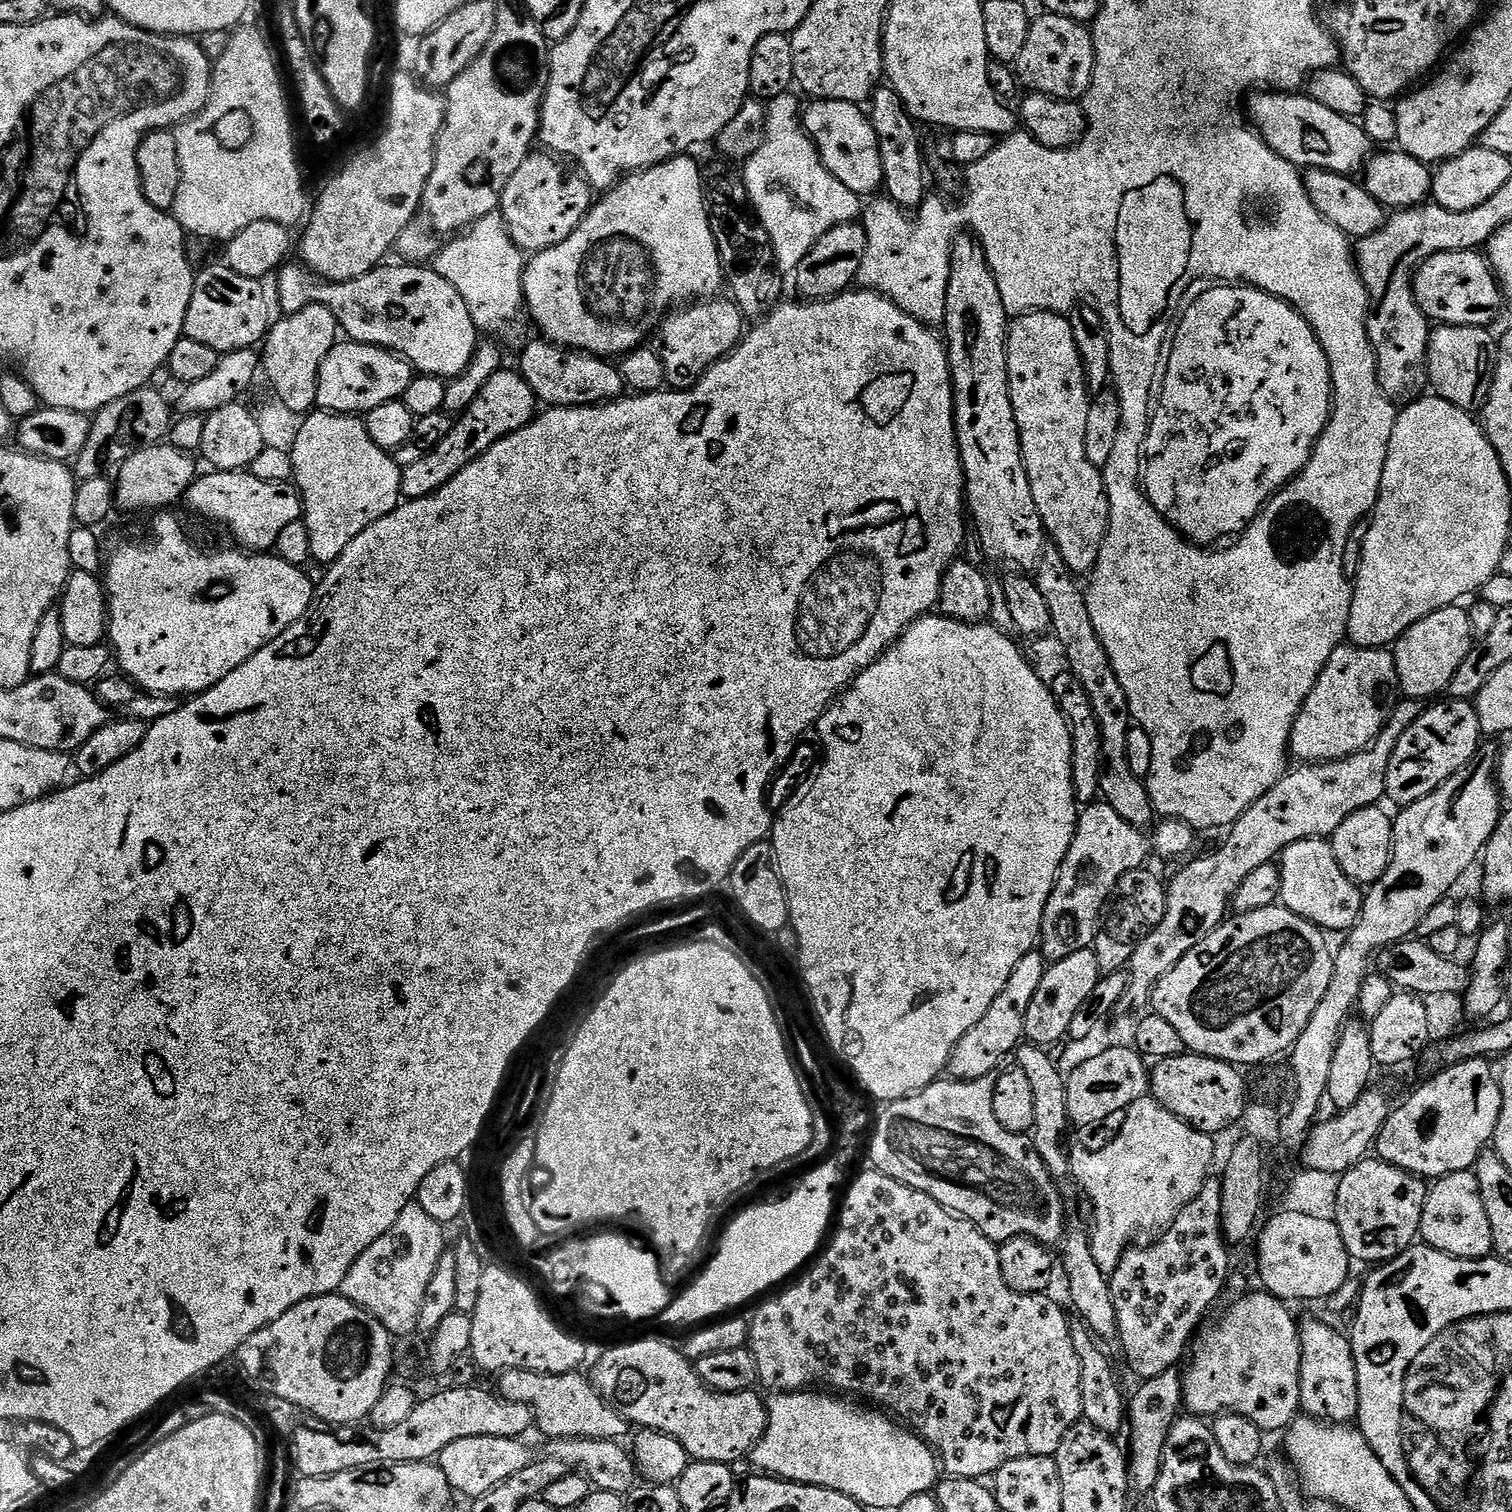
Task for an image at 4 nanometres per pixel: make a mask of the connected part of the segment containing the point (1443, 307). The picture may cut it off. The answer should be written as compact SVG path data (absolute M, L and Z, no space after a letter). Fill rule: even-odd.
M1476 250L1435 252L1412 273L1412 289L1422 314L1437 325L1488 328L1500 316L1501 289L1487 259Z

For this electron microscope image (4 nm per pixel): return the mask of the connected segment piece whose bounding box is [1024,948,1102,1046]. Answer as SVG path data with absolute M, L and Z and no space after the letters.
M1083 948L1061 960L1053 960L1044 969L1042 982L1030 998L1030 1010L1024 1019L1024 1040L1030 1044L1049 1046L1064 1040L1070 1030L1071 1018L1078 1012L1102 977L1098 958L1094 958L1091 948Z

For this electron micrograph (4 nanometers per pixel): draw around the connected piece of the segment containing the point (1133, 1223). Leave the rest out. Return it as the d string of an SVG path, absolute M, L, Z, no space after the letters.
M1151 1095L1143 1096L1129 1106L1123 1113L1123 1120L1124 1125L1109 1144L1102 1145L1097 1152L1080 1148L1070 1156L1071 1179L1076 1179L1084 1187L1092 1203L1090 1235L1094 1262L1098 1262L1106 1274L1112 1273L1118 1266L1124 1249L1145 1238L1155 1237L1172 1223L1172 1219L1202 1190L1204 1181L1209 1179L1211 1173L1208 1171L1212 1168L1212 1159L1216 1156L1216 1144L1212 1141L1215 1139L1209 1133L1194 1130L1185 1120L1170 1114L1170 1110L1163 1108Z

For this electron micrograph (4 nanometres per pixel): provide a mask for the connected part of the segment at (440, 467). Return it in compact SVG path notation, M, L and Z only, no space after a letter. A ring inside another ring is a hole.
M519 371L496 372L494 378L490 378L490 382L482 386L482 394L478 394L478 398L474 398L471 406L453 423L450 434L442 438L438 447L426 454L426 458L418 458L414 466L403 469L401 497L404 500L417 500L436 495L439 488L450 482L450 478L457 476L466 465L477 460L486 450L490 450L494 442L522 430L531 420L535 420L537 415L536 395L532 393Z

